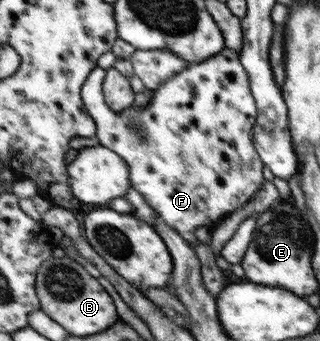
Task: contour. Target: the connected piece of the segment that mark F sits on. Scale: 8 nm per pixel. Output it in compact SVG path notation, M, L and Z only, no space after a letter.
M225 47L202 63L190 64L154 90L148 106L131 106L120 113L110 109L105 102L102 87L105 75L106 70L96 66L81 88L81 100L95 121L100 144L117 153L128 164L131 186L168 227L194 248L199 243L195 236L197 227L207 226L212 230L228 214L248 203L265 180L262 176L265 165L253 144L257 105L239 52Z

